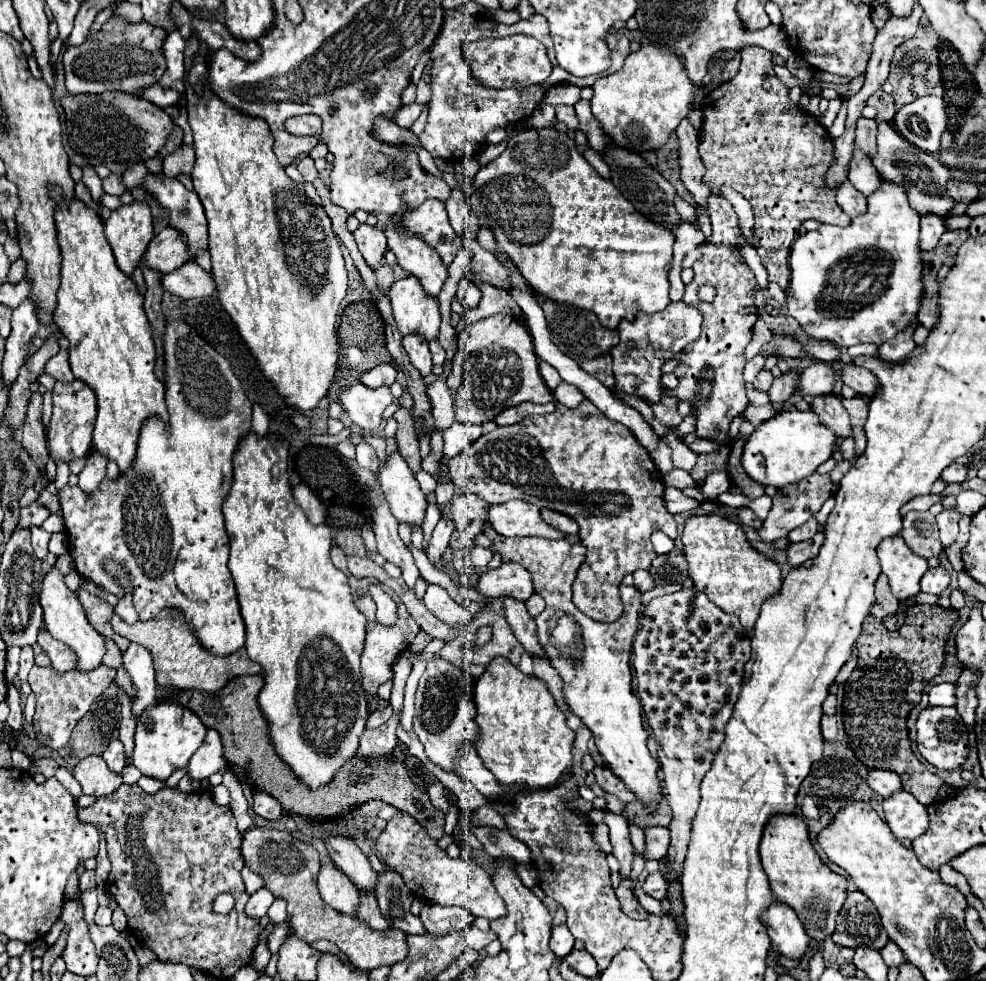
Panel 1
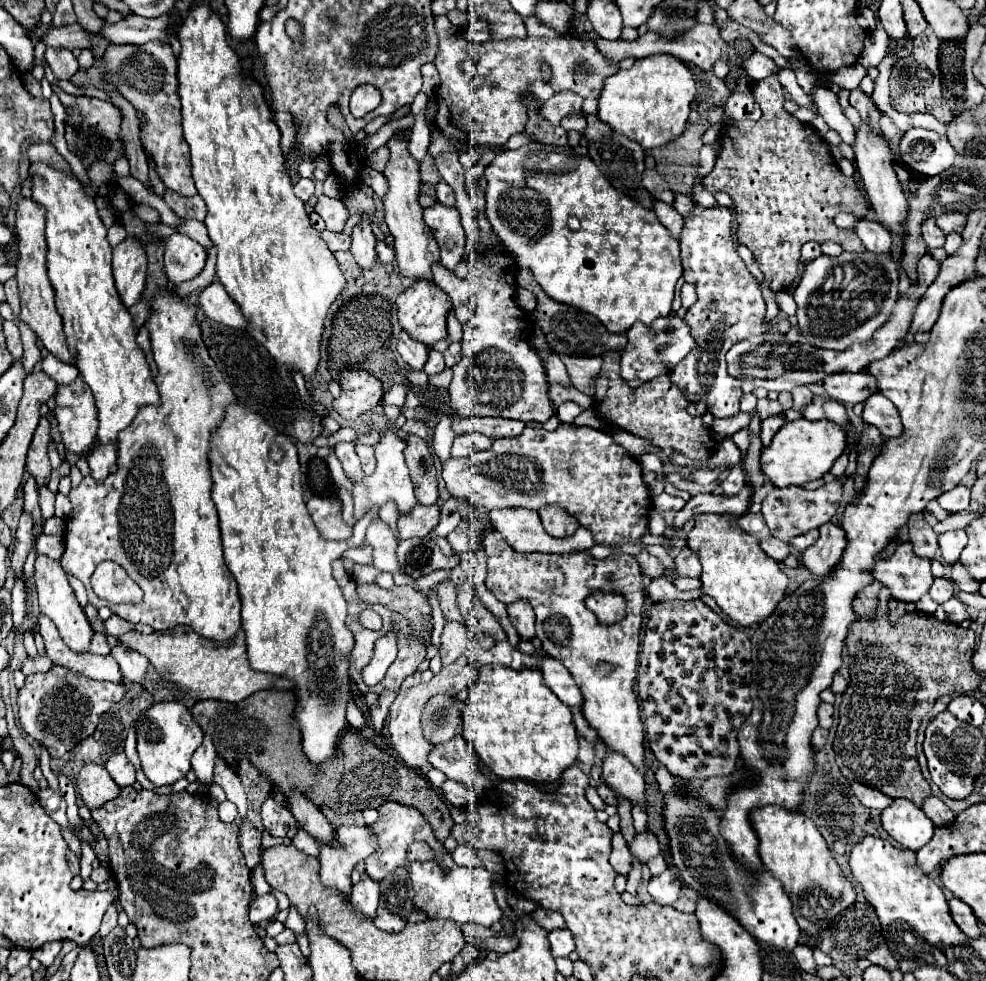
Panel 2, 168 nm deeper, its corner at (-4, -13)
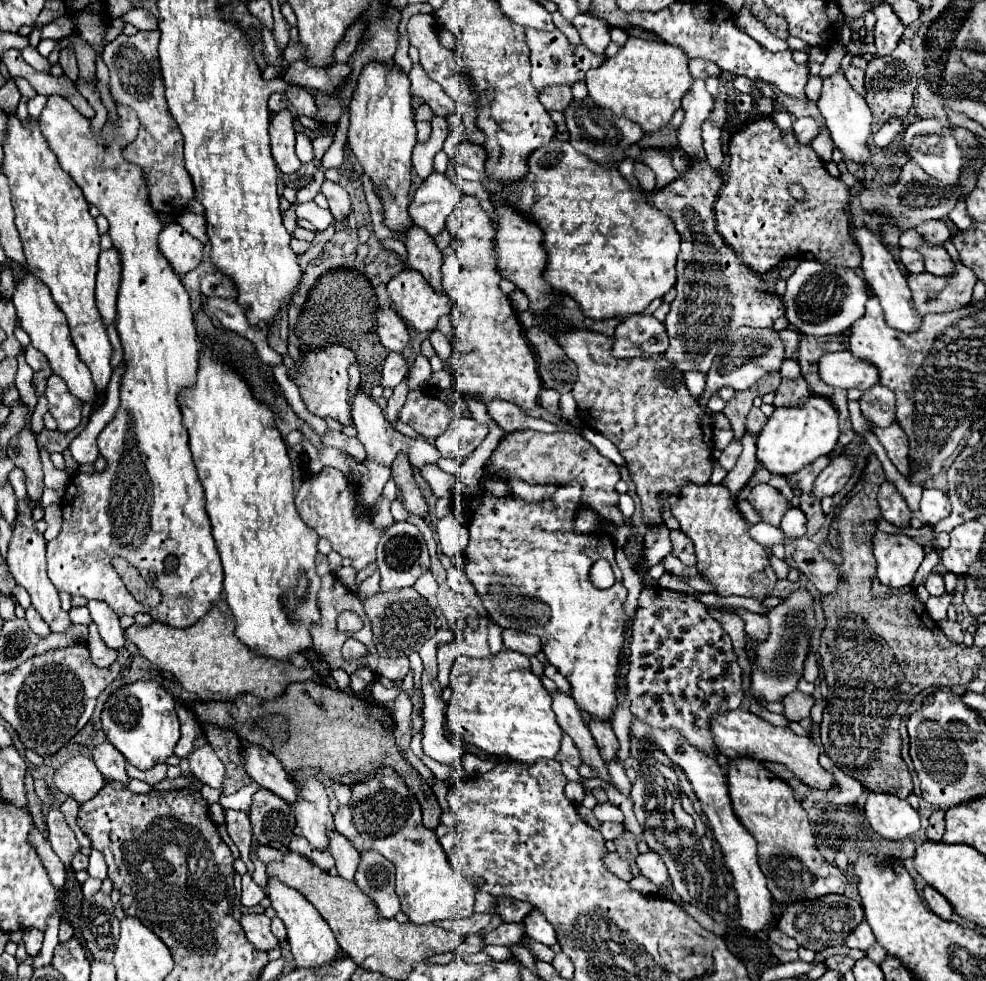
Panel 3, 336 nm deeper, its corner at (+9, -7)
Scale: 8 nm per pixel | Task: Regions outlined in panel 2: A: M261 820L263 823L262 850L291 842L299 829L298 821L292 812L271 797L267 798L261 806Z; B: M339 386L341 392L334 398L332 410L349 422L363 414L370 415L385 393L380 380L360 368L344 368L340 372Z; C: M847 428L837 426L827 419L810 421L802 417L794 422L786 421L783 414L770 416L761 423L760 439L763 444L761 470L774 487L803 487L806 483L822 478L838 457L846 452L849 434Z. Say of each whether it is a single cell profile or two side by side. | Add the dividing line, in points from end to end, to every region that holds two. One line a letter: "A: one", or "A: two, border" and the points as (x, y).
A: two, border (263, 829), (265, 828), (272, 835), (283, 837), (287, 841)
B: one
C: two, border (786, 421), (771, 437), (769, 444), (763, 447)

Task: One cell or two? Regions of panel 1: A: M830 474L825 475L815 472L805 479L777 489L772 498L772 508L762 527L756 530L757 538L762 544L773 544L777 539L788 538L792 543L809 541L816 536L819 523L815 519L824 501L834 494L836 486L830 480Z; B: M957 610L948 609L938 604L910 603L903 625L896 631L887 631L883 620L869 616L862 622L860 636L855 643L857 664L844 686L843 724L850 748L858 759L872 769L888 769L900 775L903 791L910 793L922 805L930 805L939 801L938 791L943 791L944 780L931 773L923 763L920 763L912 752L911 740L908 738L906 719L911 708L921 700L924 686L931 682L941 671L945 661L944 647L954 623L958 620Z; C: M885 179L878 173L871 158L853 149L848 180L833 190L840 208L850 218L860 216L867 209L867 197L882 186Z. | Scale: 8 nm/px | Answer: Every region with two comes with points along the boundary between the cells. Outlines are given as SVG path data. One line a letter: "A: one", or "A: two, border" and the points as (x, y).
A: two, border (814, 517), (812, 516), (796, 526), (787, 535), (788, 537)
B: one
C: two, border (848, 180), (857, 188), (866, 197)

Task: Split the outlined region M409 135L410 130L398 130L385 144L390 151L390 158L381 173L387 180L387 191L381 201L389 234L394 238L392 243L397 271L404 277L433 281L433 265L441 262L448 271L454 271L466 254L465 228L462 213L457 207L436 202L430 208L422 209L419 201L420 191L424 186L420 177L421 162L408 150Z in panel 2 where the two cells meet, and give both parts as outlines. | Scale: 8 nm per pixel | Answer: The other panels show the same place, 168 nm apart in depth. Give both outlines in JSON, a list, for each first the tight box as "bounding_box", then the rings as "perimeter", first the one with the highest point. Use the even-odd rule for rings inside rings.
[{"bounding_box":[381,130,440,281],"perimeter":[[[398,130],[385,144],[390,151],[390,158],[381,173],[387,180],[387,191],[381,201],[384,205],[384,218],[389,234],[394,238],[392,243],[396,253],[397,271],[404,277],[433,281],[431,268],[439,262],[440,251],[432,232],[423,219],[423,209],[419,201],[420,191],[424,186],[420,177],[421,162],[416,160],[408,150],[409,135],[410,130]]]},{"bounding_box":[423,202,466,271],"perimeter":[[[436,202],[430,208],[423,209],[423,219],[439,246],[439,262],[448,271],[454,271],[466,254],[462,213],[457,207]]]}]

